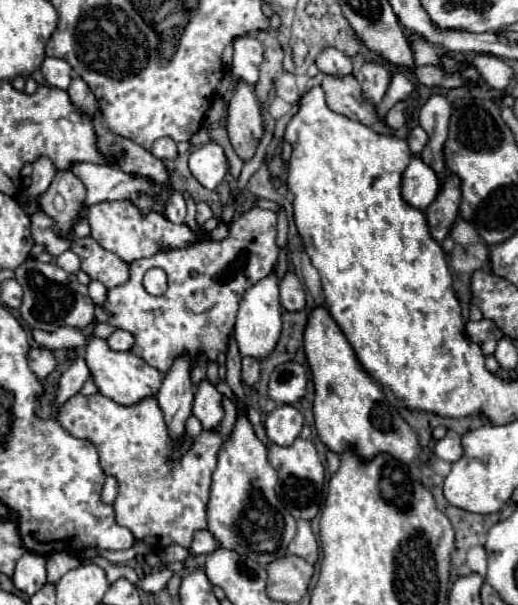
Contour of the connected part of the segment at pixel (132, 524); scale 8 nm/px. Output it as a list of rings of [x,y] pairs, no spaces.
[[[77,393],[71,399],[67,399],[67,403],[61,405],[55,419],[73,437],[91,441],[99,453],[99,465],[105,471],[105,475],[113,475],[117,479],[119,493],[113,501],[113,511],[115,511],[115,521],[121,527],[127,527],[137,541],[143,541],[145,545],[153,547],[155,553],[165,551],[173,543],[181,545],[185,549],[191,547],[193,535],[207,527],[205,507],[207,507],[209,489],[211,489],[211,475],[217,465],[217,451],[223,443],[223,439],[217,431],[203,429],[201,435],[191,443],[191,447],[181,455],[181,459],[173,459],[173,453],[183,443],[183,437],[181,439],[169,437],[169,429],[163,419],[163,411],[155,397],[147,397],[147,399],[127,407],[127,405],[119,405],[115,401],[109,401],[101,393],[95,393],[89,397]]]

